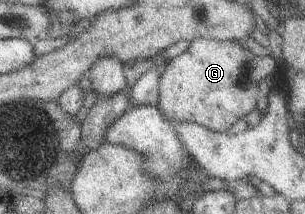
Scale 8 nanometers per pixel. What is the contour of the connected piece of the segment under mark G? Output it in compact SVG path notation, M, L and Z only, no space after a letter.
M196 37L187 51L167 61L158 86L157 107L162 115L227 132L238 120L262 106L259 83L273 75L279 63L270 56L253 55L243 42Z

